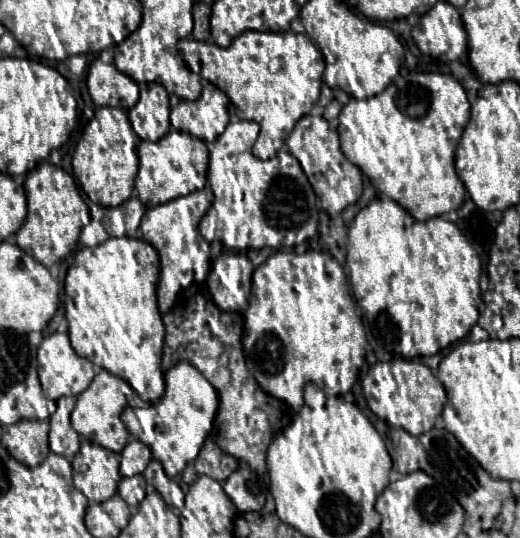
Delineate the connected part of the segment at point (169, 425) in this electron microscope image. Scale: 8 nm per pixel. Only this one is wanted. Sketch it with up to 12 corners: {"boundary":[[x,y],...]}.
{"boundary":[[186,361],[160,403],[122,421],[176,477],[212,431],[218,394]]}

